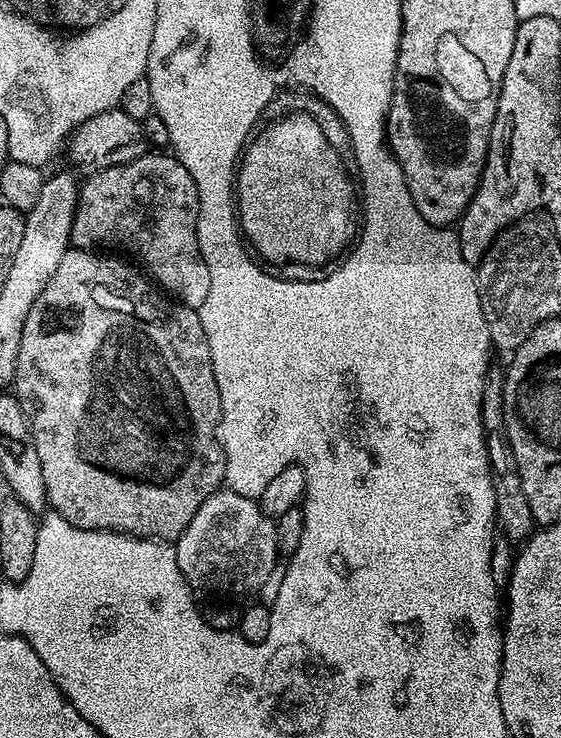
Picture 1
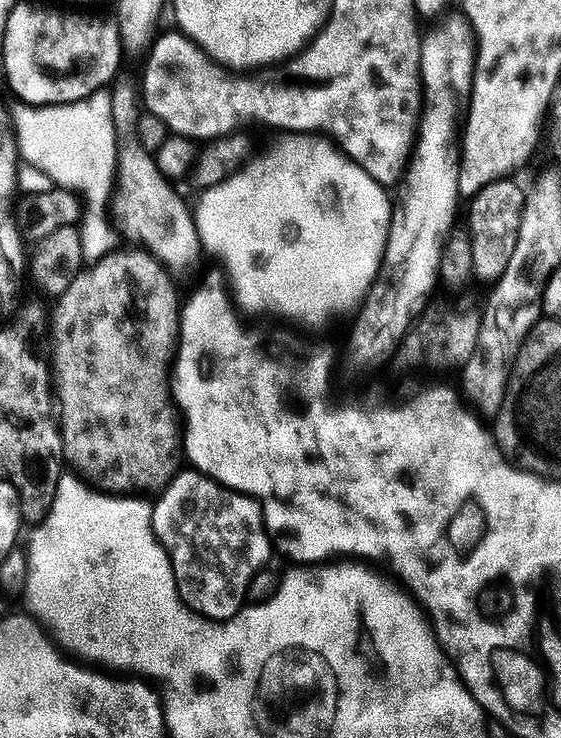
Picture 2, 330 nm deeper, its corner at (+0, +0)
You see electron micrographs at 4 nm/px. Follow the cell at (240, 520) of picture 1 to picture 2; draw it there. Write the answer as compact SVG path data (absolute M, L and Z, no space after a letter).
M177 471L175 478L155 497L152 529L170 558L178 594L184 599L184 605L208 620L229 620L245 607L247 586L256 572L263 569L269 563L267 560L274 556L274 545L264 526L260 504L253 496L230 490L201 472L184 471Z

